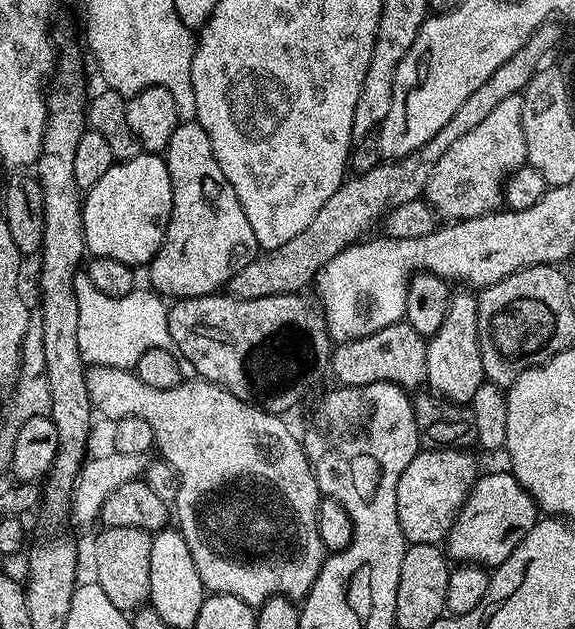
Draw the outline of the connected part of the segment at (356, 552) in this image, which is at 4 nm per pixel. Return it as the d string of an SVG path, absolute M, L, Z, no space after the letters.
M377 382L365 386L340 386L329 392L316 407L305 437L301 439L316 475L318 489L330 500L337 501L351 516L352 542L344 550L353 561L397 561L397 574L402 571L407 548L398 519L398 481L407 464L421 450L421 436L414 419L410 394L395 383Z

